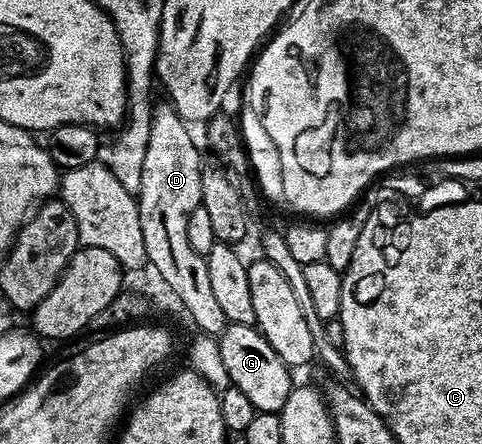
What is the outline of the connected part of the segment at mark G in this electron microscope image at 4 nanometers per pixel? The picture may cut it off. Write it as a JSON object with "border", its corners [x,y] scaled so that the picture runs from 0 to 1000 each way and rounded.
{"border":[[[477,725],[459,755],[450,759],[456,784],[456,809],[473,833],[473,851],[483,872],[510,890],[515,905],[537,928],[583,930],[589,905],[598,905],[598,887],[606,872],[604,831],[556,779],[556,770],[527,730],[490,730]]]}

